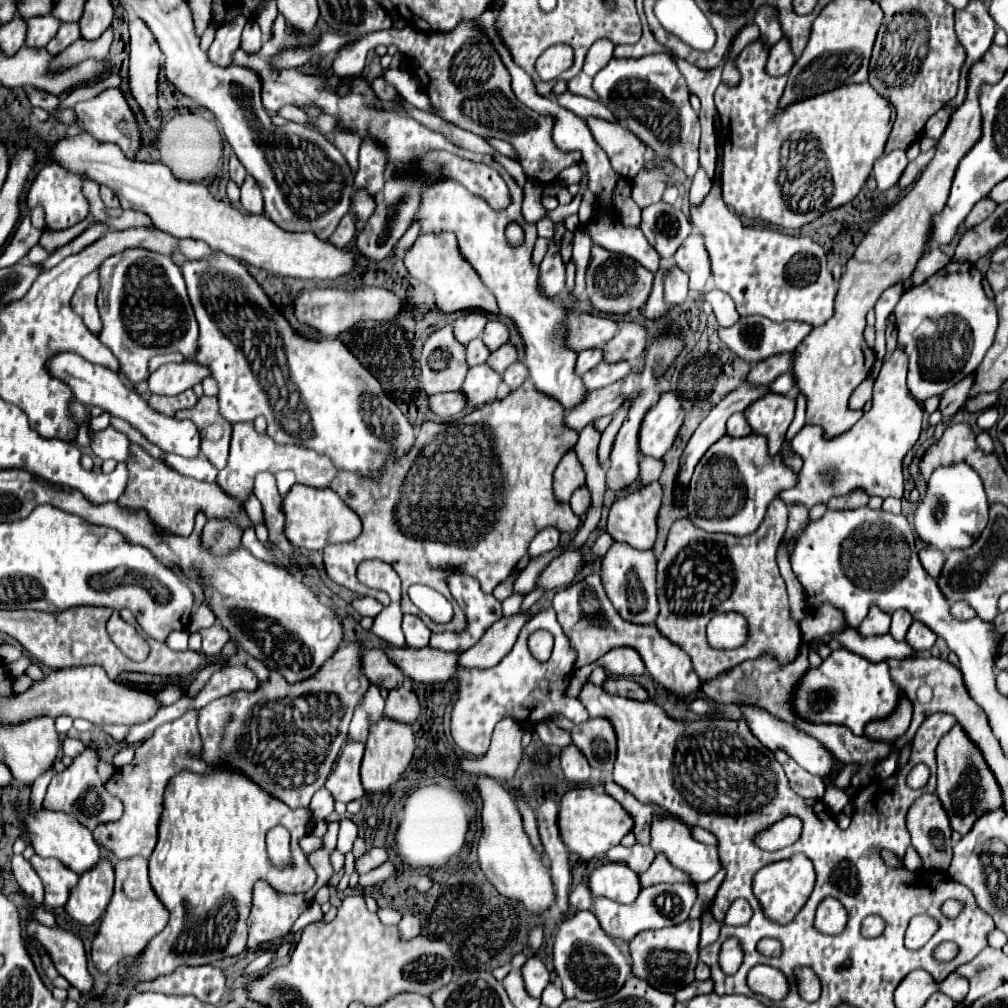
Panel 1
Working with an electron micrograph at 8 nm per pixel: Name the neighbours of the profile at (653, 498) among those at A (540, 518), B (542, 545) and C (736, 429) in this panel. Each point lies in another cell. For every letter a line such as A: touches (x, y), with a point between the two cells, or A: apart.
A: apart
B: apart
C: apart

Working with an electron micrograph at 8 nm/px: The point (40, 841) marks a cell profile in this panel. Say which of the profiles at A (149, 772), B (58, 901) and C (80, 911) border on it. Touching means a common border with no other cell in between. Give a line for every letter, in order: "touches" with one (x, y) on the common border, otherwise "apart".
A: touches (95, 842)
B: touches (59, 861)
C: touches (90, 868)

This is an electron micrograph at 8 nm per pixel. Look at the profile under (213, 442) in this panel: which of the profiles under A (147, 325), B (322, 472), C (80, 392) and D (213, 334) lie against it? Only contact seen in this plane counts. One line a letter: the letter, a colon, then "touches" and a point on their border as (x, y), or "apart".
A: apart
B: touches (229, 448)
C: touches (196, 428)
D: touches (221, 414)

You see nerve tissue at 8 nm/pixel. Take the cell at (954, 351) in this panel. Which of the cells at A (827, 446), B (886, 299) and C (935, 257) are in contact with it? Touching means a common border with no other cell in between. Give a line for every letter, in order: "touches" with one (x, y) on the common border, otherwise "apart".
A: touches (907, 374)
B: touches (898, 301)
C: touches (928, 277)

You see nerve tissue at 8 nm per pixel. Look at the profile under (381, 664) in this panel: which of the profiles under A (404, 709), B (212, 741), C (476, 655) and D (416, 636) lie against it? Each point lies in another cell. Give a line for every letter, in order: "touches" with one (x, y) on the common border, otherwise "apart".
A: touches (397, 687)
B: touches (363, 668)
C: apart
D: apart

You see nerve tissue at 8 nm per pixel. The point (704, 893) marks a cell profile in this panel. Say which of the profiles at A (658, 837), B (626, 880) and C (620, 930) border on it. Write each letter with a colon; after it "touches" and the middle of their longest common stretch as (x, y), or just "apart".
A: touches (709, 879)
B: apart
C: touches (694, 901)

